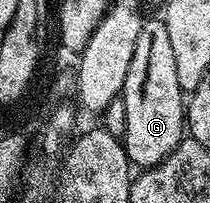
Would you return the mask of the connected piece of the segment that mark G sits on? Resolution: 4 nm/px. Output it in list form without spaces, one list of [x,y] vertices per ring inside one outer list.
[[[146,20],[142,24],[139,39],[135,39],[135,51],[131,55],[131,63],[127,67],[123,96],[126,103],[126,131],[123,136],[125,153],[134,166],[157,165],[183,140],[185,125],[183,90],[179,87],[179,75],[175,75],[175,51],[171,51],[171,39],[167,35],[164,20]]]

